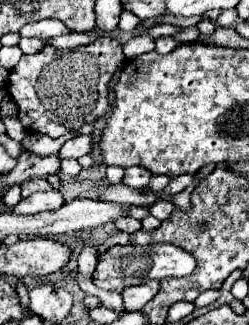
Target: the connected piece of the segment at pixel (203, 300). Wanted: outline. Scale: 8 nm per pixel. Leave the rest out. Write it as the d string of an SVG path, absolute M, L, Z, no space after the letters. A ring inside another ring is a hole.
M206 290L201 292L198 298L194 301L194 304L197 308L202 308L212 304L219 297L218 290Z

